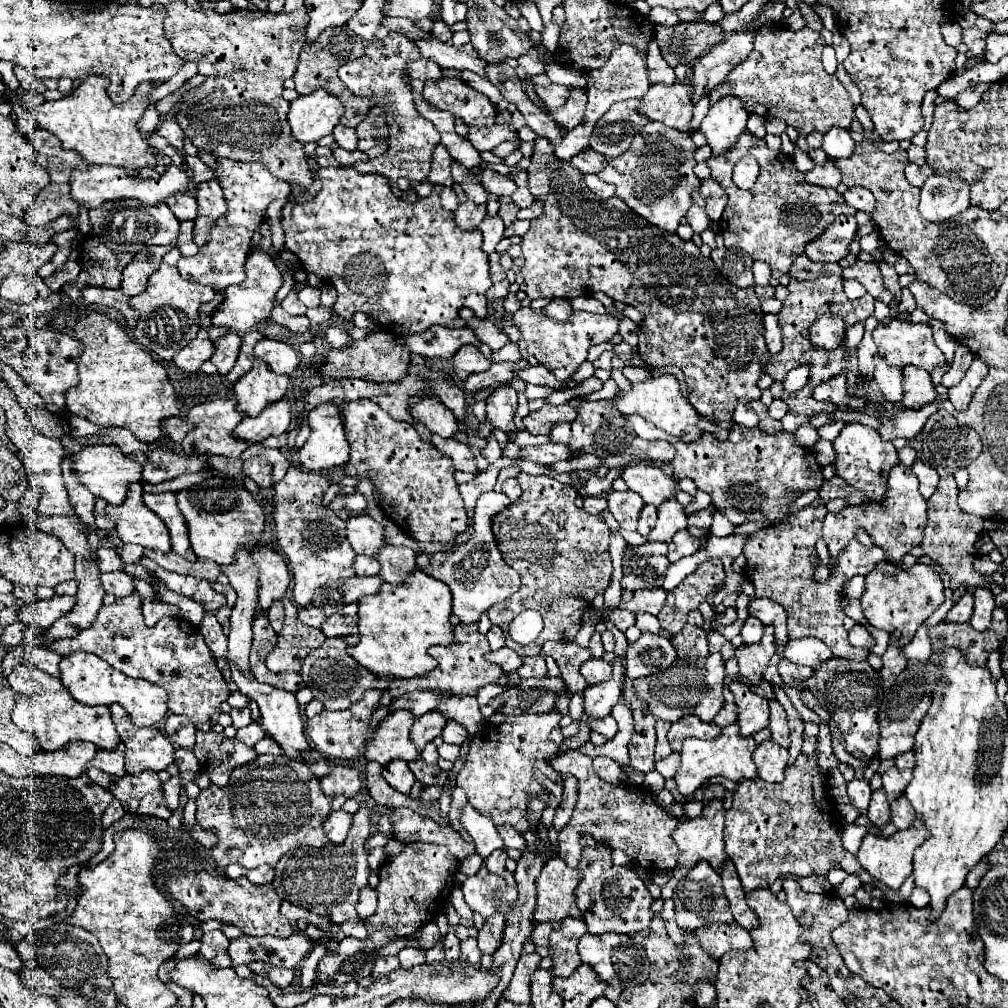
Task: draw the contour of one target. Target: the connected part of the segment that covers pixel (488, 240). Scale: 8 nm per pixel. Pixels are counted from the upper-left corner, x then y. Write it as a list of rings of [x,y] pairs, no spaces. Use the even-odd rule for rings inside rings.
[[[493,216],[493,218],[485,218],[481,224],[479,224],[479,230],[483,232],[483,250],[487,254],[495,252],[495,246],[503,240],[503,220],[499,216]]]

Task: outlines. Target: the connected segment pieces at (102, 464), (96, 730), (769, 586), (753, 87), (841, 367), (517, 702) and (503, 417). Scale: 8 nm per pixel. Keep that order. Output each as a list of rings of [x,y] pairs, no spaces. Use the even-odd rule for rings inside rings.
[[[115,444],[85,446],[81,452],[71,454],[71,462],[73,462],[71,468],[77,474],[79,484],[83,484],[95,498],[103,498],[107,504],[119,506],[127,494],[127,486],[131,482],[141,482],[141,466],[127,458]]]
[[[19,664],[13,668],[7,680],[9,680],[9,686],[15,690],[15,694],[19,694],[13,714],[17,714],[17,708],[19,708],[17,716],[25,716],[25,710],[27,710],[27,720],[29,720],[27,730],[35,734],[43,750],[53,752],[71,740],[85,740],[85,742],[95,744],[101,750],[115,750],[117,744],[121,742],[113,726],[109,708],[101,708],[101,706],[91,708],[91,706],[75,702],[71,694],[63,690],[63,684],[59,682],[59,678],[47,676],[41,670],[35,670],[33,666]]]
[[[833,476],[831,480],[825,480],[823,486],[819,488],[819,498],[811,502],[807,508],[803,508],[797,514],[791,514],[783,524],[759,530],[751,534],[751,540],[745,544],[745,556],[747,556],[747,578],[755,586],[755,596],[767,596],[781,604],[789,616],[787,628],[789,628],[789,638],[805,638],[805,636],[815,636],[823,640],[837,658],[845,660],[857,660],[863,662],[867,660],[867,650],[855,648],[847,640],[847,630],[843,628],[845,614],[841,610],[841,600],[843,600],[843,582],[849,578],[863,574],[867,576],[875,568],[875,558],[878,556],[878,550],[883,550],[878,546],[867,548],[861,542],[853,540],[847,550],[843,550],[843,556],[839,556],[835,574],[829,576],[829,582],[819,584],[811,578],[815,570],[815,560],[819,556],[815,554],[815,542],[821,536],[821,526],[827,510],[823,508],[821,500],[823,498],[845,498],[847,494],[859,490],[851,490],[847,482],[841,482],[839,476]],[[872,549],[872,551],[871,551]],[[872,555],[872,556],[871,556]]]
[[[763,24],[753,38],[753,50],[739,62],[739,66],[725,76],[725,80],[709,92],[709,102],[723,96],[737,96],[747,114],[763,116],[765,120],[781,118],[787,126],[797,128],[799,136],[809,132],[827,132],[835,126],[849,128],[853,120],[853,102],[837,76],[829,76],[821,66],[821,52],[825,40],[819,32],[803,28],[793,32],[781,24]]]
[[[827,276],[827,278],[819,278],[815,282],[795,282],[793,278],[789,280],[789,286],[787,286],[789,294],[787,298],[783,300],[783,308],[781,312],[777,314],[779,318],[779,328],[783,332],[783,350],[779,354],[773,354],[771,360],[763,366],[763,372],[769,374],[773,378],[773,386],[769,388],[771,394],[779,400],[783,400],[789,408],[791,414],[805,414],[805,416],[815,416],[815,414],[821,414],[821,412],[837,412],[837,406],[833,402],[817,402],[813,400],[813,388],[819,386],[821,382],[837,376],[837,374],[845,374],[847,376],[847,386],[849,386],[849,392],[853,394],[855,392],[855,382],[859,378],[859,364],[857,364],[857,352],[856,350],[847,352],[843,345],[833,352],[827,352],[827,350],[821,350],[821,348],[815,348],[809,340],[809,328],[815,324],[815,320],[825,314],[825,312],[831,312],[835,316],[841,316],[846,326],[851,324],[857,324],[857,322],[865,322],[865,318],[873,315],[875,299],[866,293],[859,299],[849,300],[843,292],[843,284],[841,284],[841,278],[839,276]],[[797,366],[809,366],[811,372],[809,372],[809,386],[801,388],[799,392],[795,394],[787,394],[783,388],[781,388],[781,382],[785,378],[785,374],[791,370],[791,368],[797,368]]]
[[[531,678],[521,680],[517,686],[507,688],[491,700],[491,706],[505,716],[543,714],[555,708],[555,692],[565,690],[561,678]]]
[[[499,386],[489,398],[487,398],[486,423],[477,426],[477,436],[488,437],[495,428],[507,432],[507,436],[513,436],[509,432],[515,432],[513,418],[517,414],[517,392],[511,386]],[[479,426],[483,430],[479,432]]]

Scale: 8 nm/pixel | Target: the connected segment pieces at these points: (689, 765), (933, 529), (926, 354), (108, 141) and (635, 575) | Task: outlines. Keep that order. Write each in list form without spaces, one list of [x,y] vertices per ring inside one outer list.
[[[737,724],[723,728],[721,734],[717,738],[711,738],[711,740],[685,738],[683,750],[681,750],[681,766],[675,774],[677,790],[683,796],[691,796],[705,780],[709,780],[713,776],[723,776],[723,778],[729,778],[733,782],[739,782],[743,778],[755,778],[757,770],[755,770],[755,764],[751,760],[755,748],[757,748],[755,740],[751,736],[749,738],[741,736]]]
[[[945,476],[939,480],[939,486],[935,490],[935,494],[927,500],[927,514],[929,514],[929,524],[925,528],[925,538],[921,542],[921,548],[925,550],[925,554],[929,558],[933,558],[937,564],[941,564],[949,576],[951,576],[951,590],[957,590],[959,584],[967,584],[967,586],[987,586],[991,582],[989,576],[981,576],[979,572],[975,572],[973,568],[973,560],[977,556],[975,550],[975,542],[979,538],[979,534],[983,532],[983,520],[975,518],[971,514],[965,514],[959,506],[957,506],[957,482],[953,476]]]
[[[893,320],[889,326],[879,324],[873,330],[873,340],[891,366],[915,364],[925,370],[933,370],[945,362],[943,352],[933,342],[933,332],[927,324],[909,324]]]
[[[87,76],[71,94],[55,100],[43,102],[33,108],[33,116],[41,128],[53,132],[65,150],[75,150],[89,164],[111,164],[123,166],[127,176],[137,178],[141,168],[155,168],[153,148],[145,138],[141,138],[137,130],[137,122],[147,108],[147,96],[151,94],[153,84],[141,82],[135,94],[121,104],[115,104],[107,96],[107,78],[103,76]]]
[[[625,546],[621,586],[625,590],[659,588],[663,584],[667,566],[669,566],[667,556],[639,556],[633,554],[629,546]]]

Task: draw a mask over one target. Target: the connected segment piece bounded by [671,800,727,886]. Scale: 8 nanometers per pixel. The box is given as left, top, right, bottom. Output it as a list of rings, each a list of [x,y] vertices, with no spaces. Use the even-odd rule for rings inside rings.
[[[711,800],[699,818],[693,818],[693,820],[687,820],[687,822],[681,822],[673,832],[671,832],[671,838],[675,840],[677,848],[679,848],[679,862],[677,862],[677,868],[671,872],[671,884],[675,886],[681,878],[685,878],[689,874],[689,870],[705,860],[709,862],[717,872],[721,872],[723,868],[723,862],[727,860],[727,852],[725,852],[725,842],[723,842],[723,830],[725,830],[725,808],[723,808],[723,800]]]

